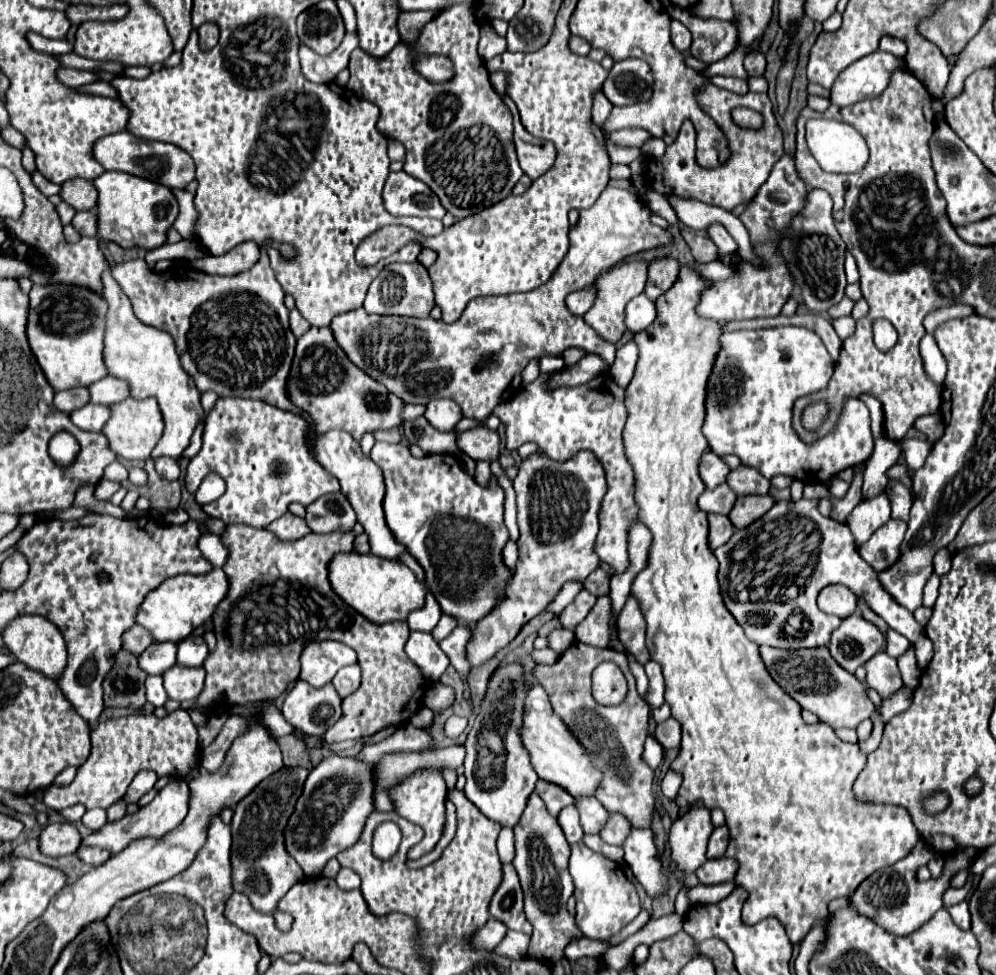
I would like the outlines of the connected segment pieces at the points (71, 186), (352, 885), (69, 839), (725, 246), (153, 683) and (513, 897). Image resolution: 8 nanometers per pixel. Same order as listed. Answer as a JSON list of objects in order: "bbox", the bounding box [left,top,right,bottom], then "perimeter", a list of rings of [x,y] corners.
[{"bbox":[60,179,98,211],"perimeter":[[[70,179],[70,181],[66,181],[62,185],[60,195],[76,211],[94,209],[96,207],[96,199],[98,199],[98,191],[96,191],[94,183],[86,181],[86,179]]]},{"bbox":[335,868,360,891],"perimeter":[[[341,868],[335,877],[336,884],[344,891],[352,891],[360,887],[360,877],[352,869]]]},{"bbox":[40,821,80,857],"perimeter":[[[64,821],[64,823],[52,823],[42,829],[40,835],[40,851],[48,857],[60,857],[68,853],[76,853],[80,847],[80,833],[78,829]]]},{"bbox":[708,223,738,255],"perimeter":[[[712,223],[708,227],[708,233],[710,233],[710,239],[718,245],[718,249],[720,249],[722,255],[738,251],[738,243],[732,239],[732,235],[726,231],[726,227],[722,223]]]},{"bbox":[146,675,168,707],"perimeter":[[[160,675],[146,679],[146,697],[154,707],[162,707],[168,701],[168,693],[166,693],[166,689],[162,685]]]},{"bbox":[490,865,532,933],"perimeter":[[[504,865],[504,881],[490,903],[490,915],[502,921],[512,931],[532,933],[532,925],[524,915],[524,895],[520,889],[518,873],[512,865]]]}]

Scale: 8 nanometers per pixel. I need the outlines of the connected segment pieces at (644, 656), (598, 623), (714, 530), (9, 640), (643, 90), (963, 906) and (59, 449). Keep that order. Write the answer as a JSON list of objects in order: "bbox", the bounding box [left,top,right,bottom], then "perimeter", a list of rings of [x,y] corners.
[{"bbox":[618,597,650,665],"perimeter":[[[628,597],[626,605],[618,615],[618,639],[624,645],[624,651],[632,655],[640,665],[650,661],[650,653],[646,649],[646,621],[636,597]]]},{"bbox":[576,595,616,647],"perimeter":[[[600,595],[588,617],[576,627],[576,639],[580,643],[592,647],[610,647],[612,643],[612,625],[616,617],[612,617],[612,601],[610,595]]]},{"bbox":[708,515,734,549],"perimeter":[[[708,515],[710,521],[710,533],[708,533],[708,545],[710,549],[718,549],[720,545],[728,543],[728,539],[734,535],[734,525],[726,515]]]},{"bbox":[2,615,68,681],"perimeter":[[[24,615],[20,619],[14,619],[2,633],[6,647],[12,651],[12,655],[22,661],[26,667],[32,667],[34,671],[40,671],[44,677],[56,681],[68,663],[68,653],[66,653],[66,643],[62,635],[40,615]]]},{"bbox":[602,59,654,107],"perimeter":[[[642,59],[616,61],[602,91],[608,101],[618,107],[650,101],[654,91],[652,69]]]},{"bbox":[948,901,970,929],"perimeter":[[[962,901],[958,905],[948,907],[948,913],[952,915],[952,921],[960,927],[960,929],[970,929],[970,911],[968,911],[968,903]]]},{"bbox":[48,433,80,467],"perimeter":[[[56,433],[48,443],[48,455],[58,467],[70,467],[78,457],[80,445],[70,433]]]}]

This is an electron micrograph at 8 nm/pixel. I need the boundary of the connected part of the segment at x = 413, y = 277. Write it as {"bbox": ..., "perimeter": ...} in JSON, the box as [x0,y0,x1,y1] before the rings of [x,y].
{"bbox":[364,261,434,317],"perimeter":[[[418,261],[414,263],[390,263],[386,265],[380,275],[372,281],[364,309],[366,313],[376,315],[402,315],[402,317],[428,317],[434,307],[434,289],[432,279],[426,271],[426,267]]]}

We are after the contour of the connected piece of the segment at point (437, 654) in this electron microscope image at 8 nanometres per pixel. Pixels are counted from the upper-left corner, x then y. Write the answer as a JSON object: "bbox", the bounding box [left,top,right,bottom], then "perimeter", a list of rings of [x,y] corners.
{"bbox":[406,631,450,683],"perimeter":[[[414,631],[406,643],[406,653],[424,671],[424,677],[430,683],[438,681],[440,675],[450,665],[446,653],[440,649],[440,645],[434,641],[434,637],[430,633]]]}

